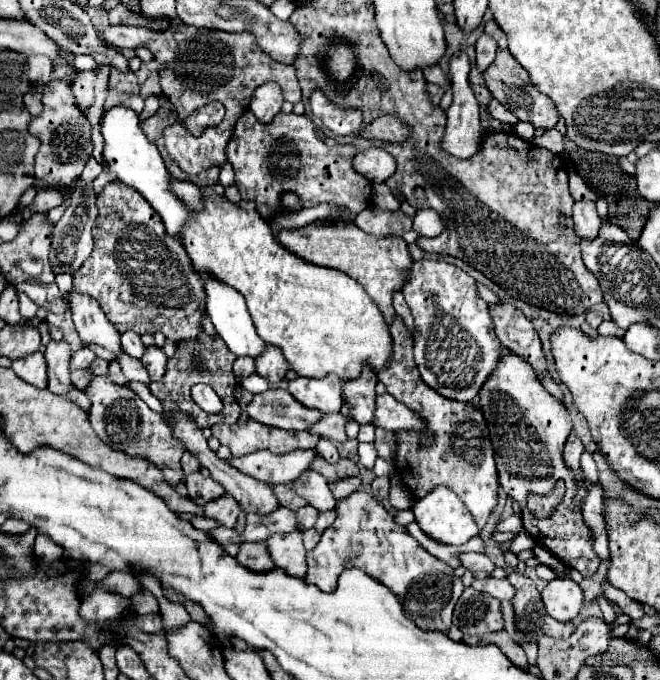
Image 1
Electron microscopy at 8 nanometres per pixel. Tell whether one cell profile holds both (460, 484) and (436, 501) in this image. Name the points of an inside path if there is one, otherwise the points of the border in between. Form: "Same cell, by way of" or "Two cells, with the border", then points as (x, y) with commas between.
Two cells, with the border (414, 503), (417, 500), (423, 499), (436, 487), (447, 487), (464, 503), (467, 510), (472, 514), (476, 525), (481, 530)

